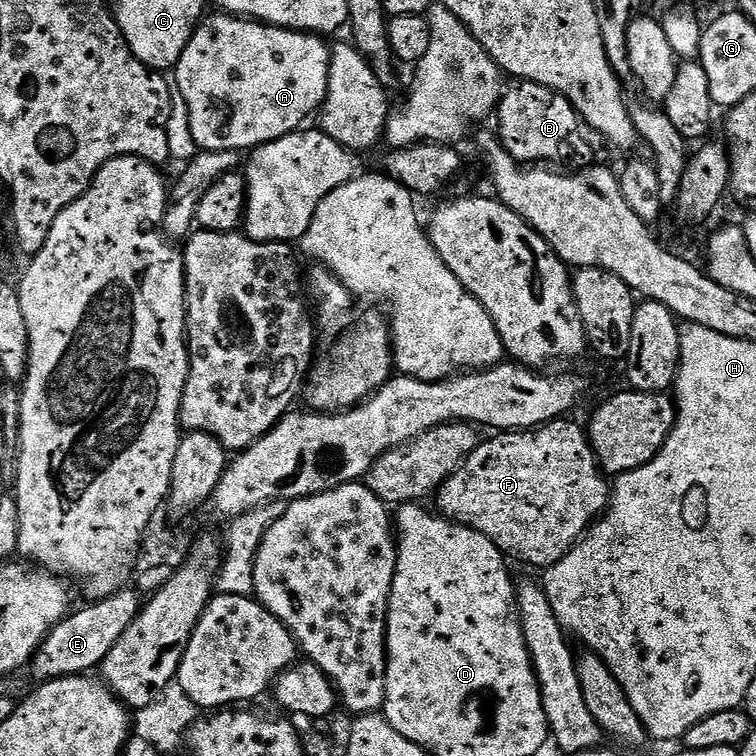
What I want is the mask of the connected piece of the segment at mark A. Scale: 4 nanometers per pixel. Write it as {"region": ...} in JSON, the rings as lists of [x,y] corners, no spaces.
{"region":[[[209,15],[197,27],[174,69],[174,82],[182,90],[182,98],[186,98],[190,130],[197,149],[243,153],[297,131],[311,112],[312,115],[319,113],[328,93],[332,65],[331,47],[327,43],[324,45],[319,35],[275,28],[272,24],[262,24],[243,16],[215,15]]]}

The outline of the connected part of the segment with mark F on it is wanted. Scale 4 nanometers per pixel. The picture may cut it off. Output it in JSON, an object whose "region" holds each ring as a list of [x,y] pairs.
{"region":[[[561,418],[552,420],[549,424],[541,424],[539,428],[531,430],[504,430],[493,436],[496,436],[493,440],[485,439],[477,444],[476,449],[464,459],[464,463],[460,465],[459,470],[453,476],[445,478],[444,483],[440,485],[434,496],[434,499],[436,499],[435,511],[443,516],[445,520],[453,520],[456,524],[478,530],[478,534],[486,534],[486,538],[490,538],[490,542],[494,542],[494,546],[498,546],[505,557],[512,558],[512,556],[517,556],[518,559],[525,560],[526,563],[540,568],[539,570],[552,568],[577,544],[580,537],[588,531],[590,521],[599,517],[607,509],[610,499],[609,481],[604,481],[606,479],[605,473],[602,471],[600,463],[596,460],[592,444],[588,440],[587,431],[581,425],[579,428],[578,425],[571,424],[568,418]]]}

